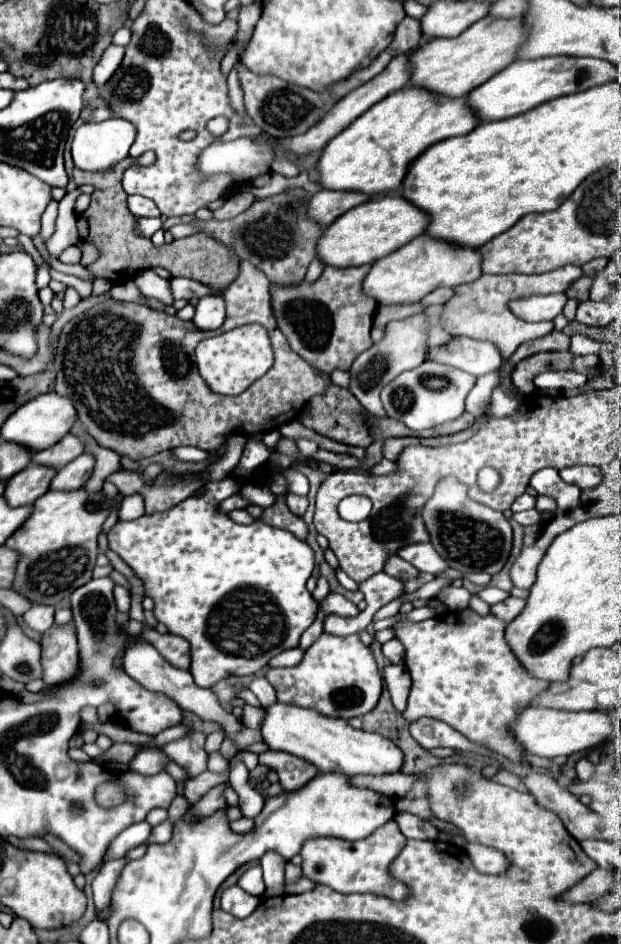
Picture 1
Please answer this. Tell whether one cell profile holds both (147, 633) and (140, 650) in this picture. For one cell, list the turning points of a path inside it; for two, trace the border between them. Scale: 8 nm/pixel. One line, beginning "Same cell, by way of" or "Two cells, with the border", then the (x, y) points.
Two cells, with the border (139, 638), (147, 640), (151, 645), (154, 645), (171, 665), (189, 670)

